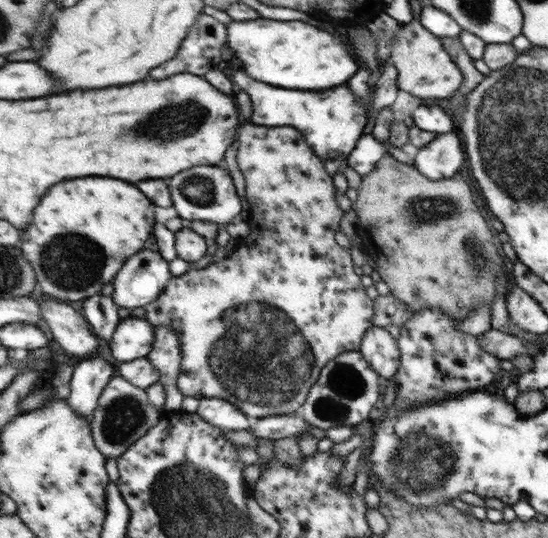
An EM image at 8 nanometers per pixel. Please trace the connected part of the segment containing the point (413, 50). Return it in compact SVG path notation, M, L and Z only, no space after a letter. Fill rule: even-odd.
M417 20L403 26L396 32L390 50L390 62L396 70L395 89L403 90L419 99L442 99L452 96L461 87L464 75L452 61L452 57L444 49L443 44L433 36L424 26L419 26Z

